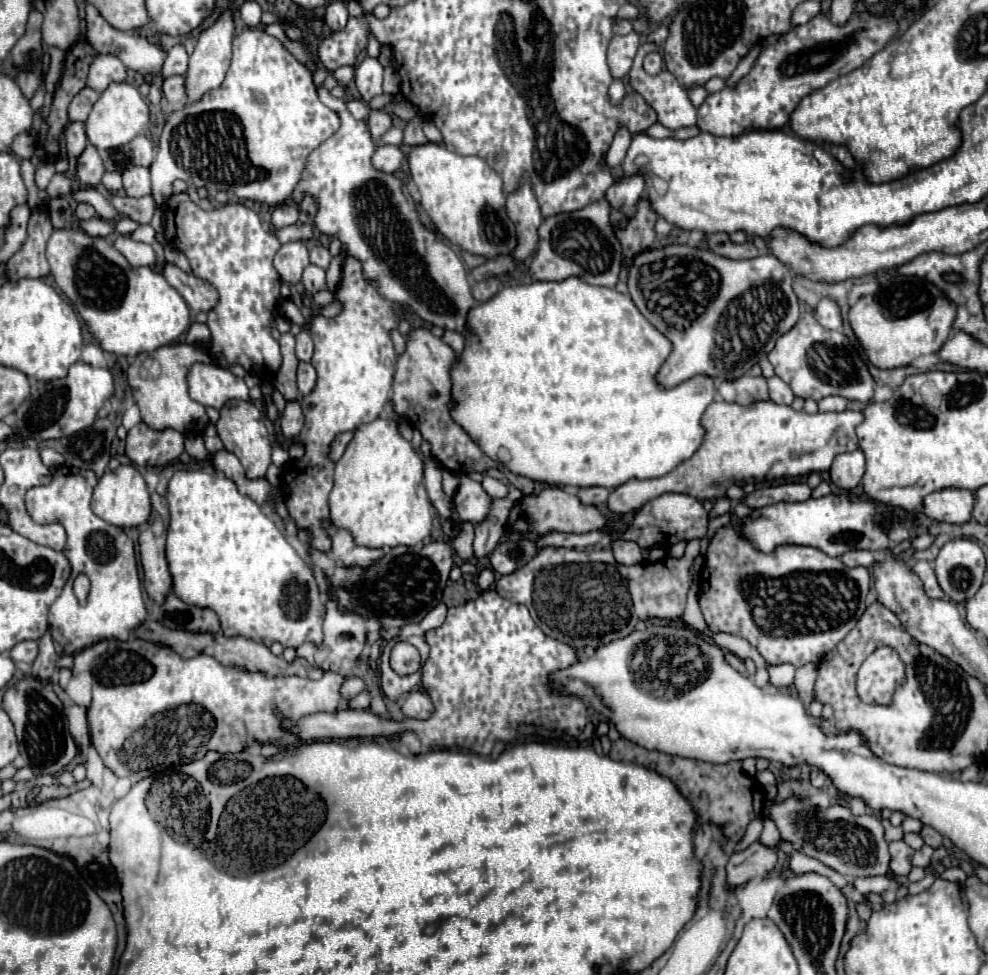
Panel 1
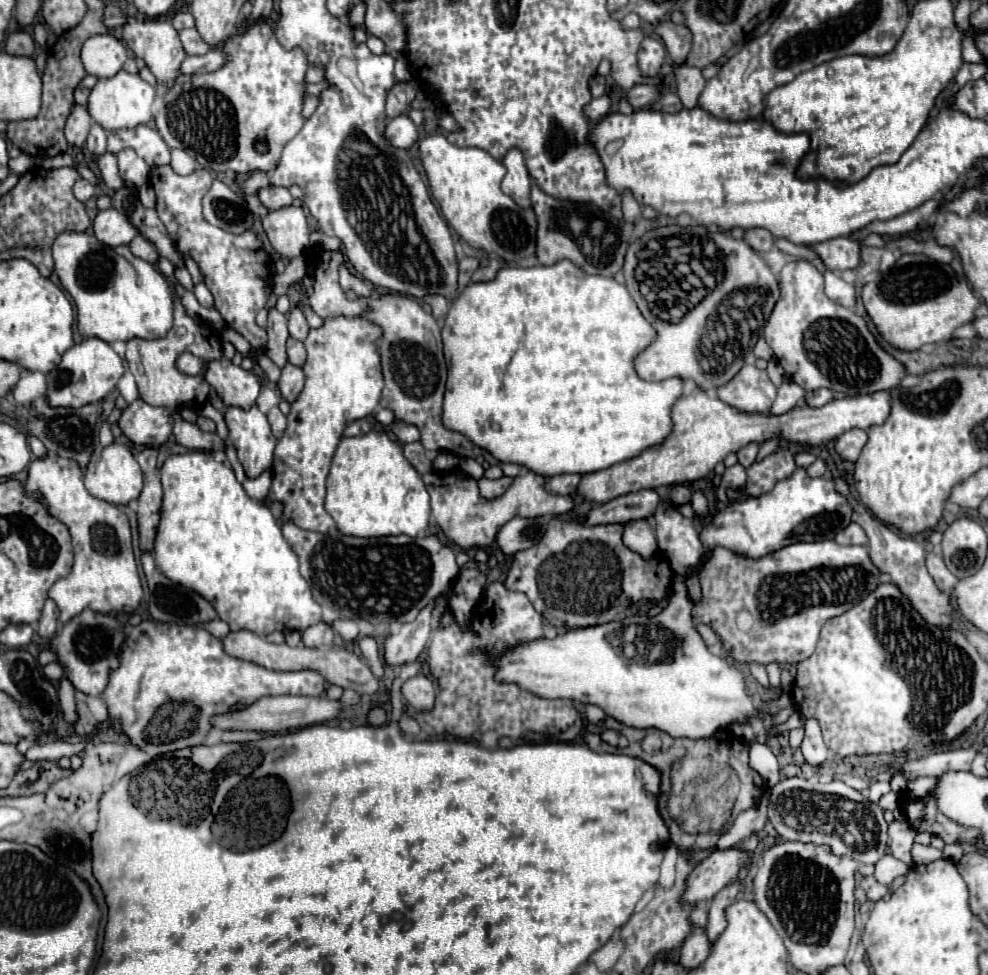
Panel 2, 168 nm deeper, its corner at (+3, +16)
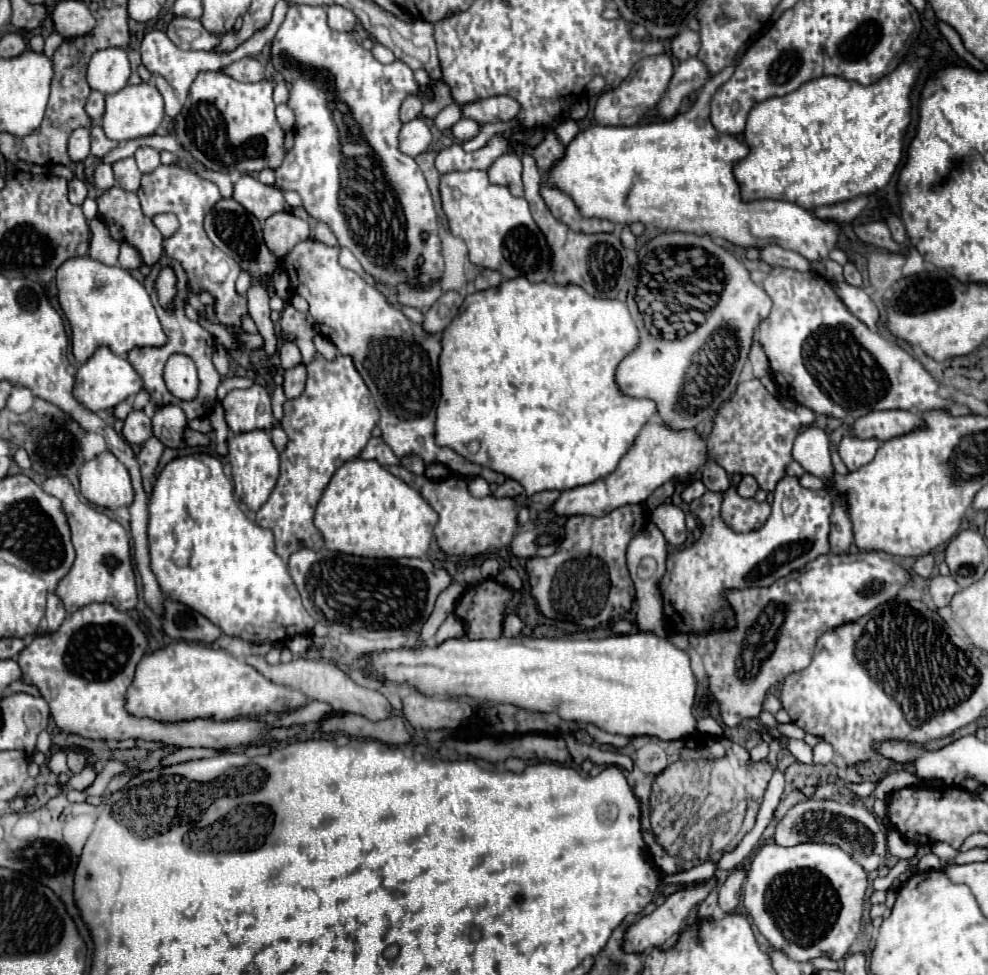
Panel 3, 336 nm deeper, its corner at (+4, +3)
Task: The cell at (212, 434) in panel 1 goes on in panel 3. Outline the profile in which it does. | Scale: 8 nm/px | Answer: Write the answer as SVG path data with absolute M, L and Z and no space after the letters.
M185 429L185 433L183 433L183 437L185 437L185 445L187 447L209 447L209 439L203 435L203 433L197 433L197 431L193 431L193 429Z

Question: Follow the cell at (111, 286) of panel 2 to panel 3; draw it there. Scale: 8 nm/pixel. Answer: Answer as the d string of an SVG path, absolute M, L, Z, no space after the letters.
M73 257L73 259L67 259L57 269L55 283L61 311L65 313L69 327L71 327L71 353L79 363L85 363L99 347L109 347L113 353L123 355L123 353L129 353L133 347L161 347L161 345L165 345L167 337L161 329L161 323L159 323L157 313L151 305L151 299L149 299L145 287L141 285L141 281L135 279L129 271L125 271L117 265L107 267L91 257Z

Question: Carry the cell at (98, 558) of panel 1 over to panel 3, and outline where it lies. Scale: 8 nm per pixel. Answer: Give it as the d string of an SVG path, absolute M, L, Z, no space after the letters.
M51 477L43 483L43 489L63 503L77 551L73 567L59 581L55 591L63 599L67 613L73 613L89 603L111 603L119 611L131 611L137 605L138 593L129 553L129 537L123 525L81 501L67 477Z

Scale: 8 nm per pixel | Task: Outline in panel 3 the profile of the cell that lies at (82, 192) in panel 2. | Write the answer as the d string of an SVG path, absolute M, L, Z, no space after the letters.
M73 177L69 181L69 201L75 203L75 205L81 205L85 201L85 197L87 197L87 185L85 185L85 181Z

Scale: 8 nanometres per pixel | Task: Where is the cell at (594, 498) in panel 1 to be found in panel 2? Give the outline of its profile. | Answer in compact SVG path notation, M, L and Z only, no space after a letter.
M558 474L558 476L552 476L548 478L548 484L546 488L554 494L576 494L578 490L578 484L582 480L582 474Z

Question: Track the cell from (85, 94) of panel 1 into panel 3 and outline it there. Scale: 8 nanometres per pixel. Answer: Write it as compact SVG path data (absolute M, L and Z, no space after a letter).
M91 91L85 109L87 109L89 117L93 119L93 125L99 125L101 123L101 117L105 113L105 95L101 91Z

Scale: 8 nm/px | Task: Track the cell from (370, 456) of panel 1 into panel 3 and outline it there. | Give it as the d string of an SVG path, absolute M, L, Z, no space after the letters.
M351 459L339 467L315 509L315 527L321 531L329 551L371 559L425 559L435 523L437 513L429 509L429 503L413 487L391 475L377 461L365 459Z

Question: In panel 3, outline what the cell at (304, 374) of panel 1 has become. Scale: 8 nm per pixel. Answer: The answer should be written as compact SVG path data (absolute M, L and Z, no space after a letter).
M283 343L279 349L279 357L281 357L283 369L291 369L291 367L301 363L301 353L299 353L299 347L295 343Z

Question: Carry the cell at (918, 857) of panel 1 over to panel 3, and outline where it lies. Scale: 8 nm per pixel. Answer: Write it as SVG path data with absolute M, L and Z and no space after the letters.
M929 853L929 855L921 857L921 861L919 861L917 869L919 869L919 871L931 871L931 869L941 869L941 861L939 861L939 857L937 857L937 855Z

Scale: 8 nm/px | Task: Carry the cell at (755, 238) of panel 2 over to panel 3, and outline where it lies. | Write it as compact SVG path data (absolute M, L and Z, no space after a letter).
M767 245L761 249L761 261L771 267L789 267L797 271L811 271L811 261L795 251L787 251L779 245Z

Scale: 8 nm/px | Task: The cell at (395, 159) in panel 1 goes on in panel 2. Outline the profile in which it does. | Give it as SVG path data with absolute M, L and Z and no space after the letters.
M402 114L402 116L396 116L396 118L388 120L384 138L394 148L410 148L418 138L418 128L412 124L412 120L406 114Z

